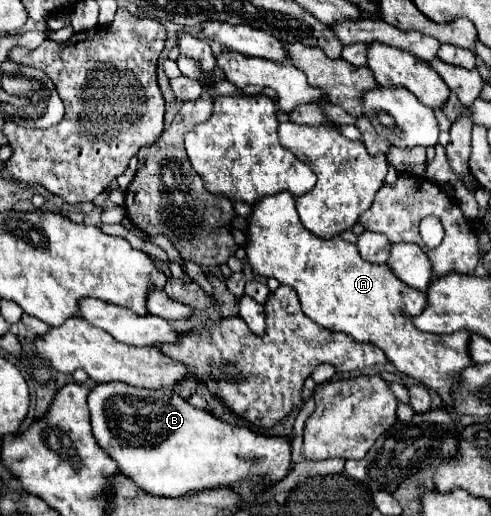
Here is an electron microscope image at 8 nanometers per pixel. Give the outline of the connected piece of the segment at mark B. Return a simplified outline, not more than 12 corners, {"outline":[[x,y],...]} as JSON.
{"outline":[[97,384],[97,444],[153,496],[275,484],[287,438]]}

